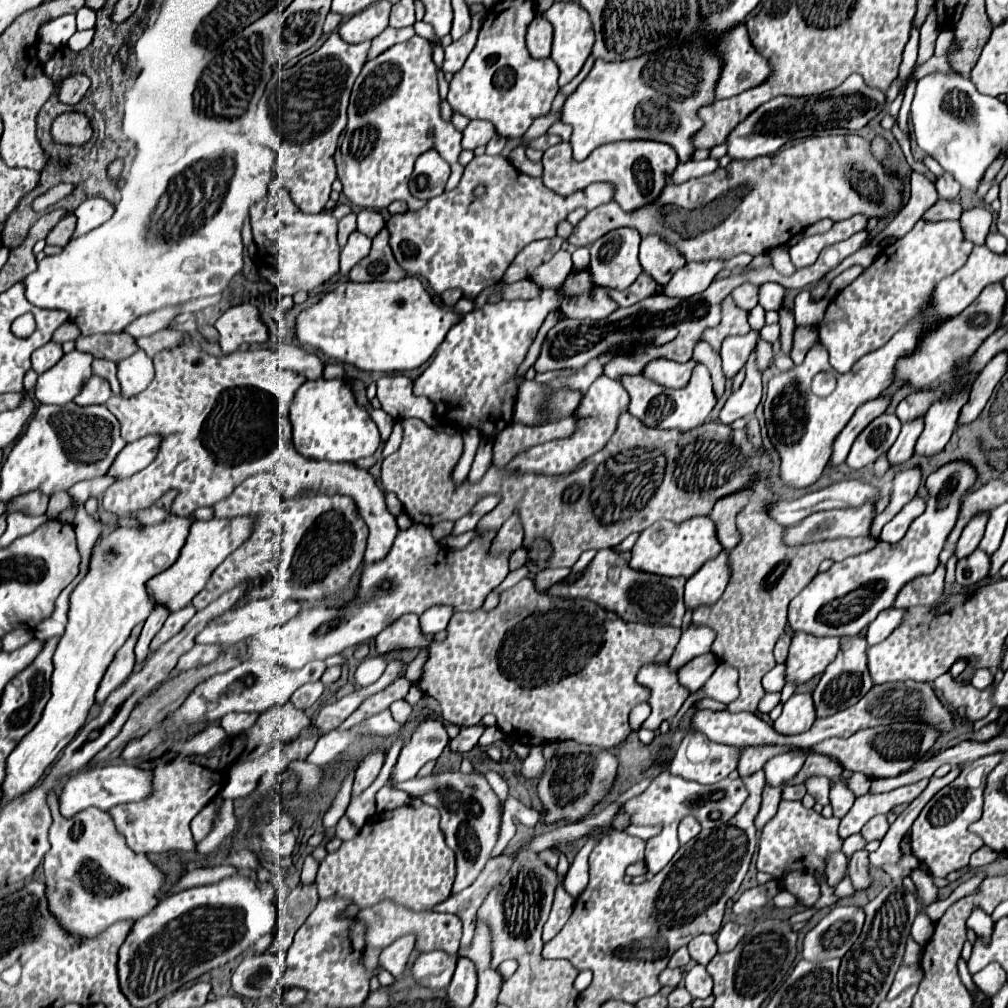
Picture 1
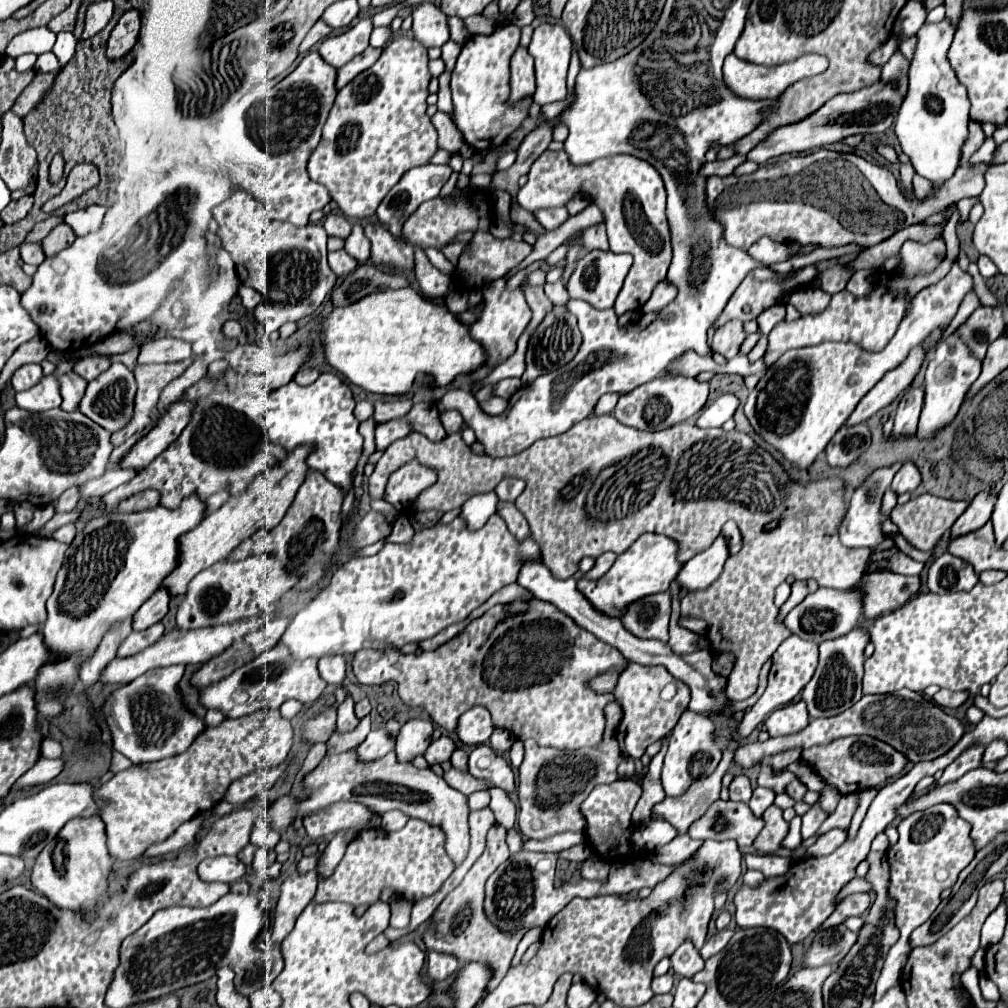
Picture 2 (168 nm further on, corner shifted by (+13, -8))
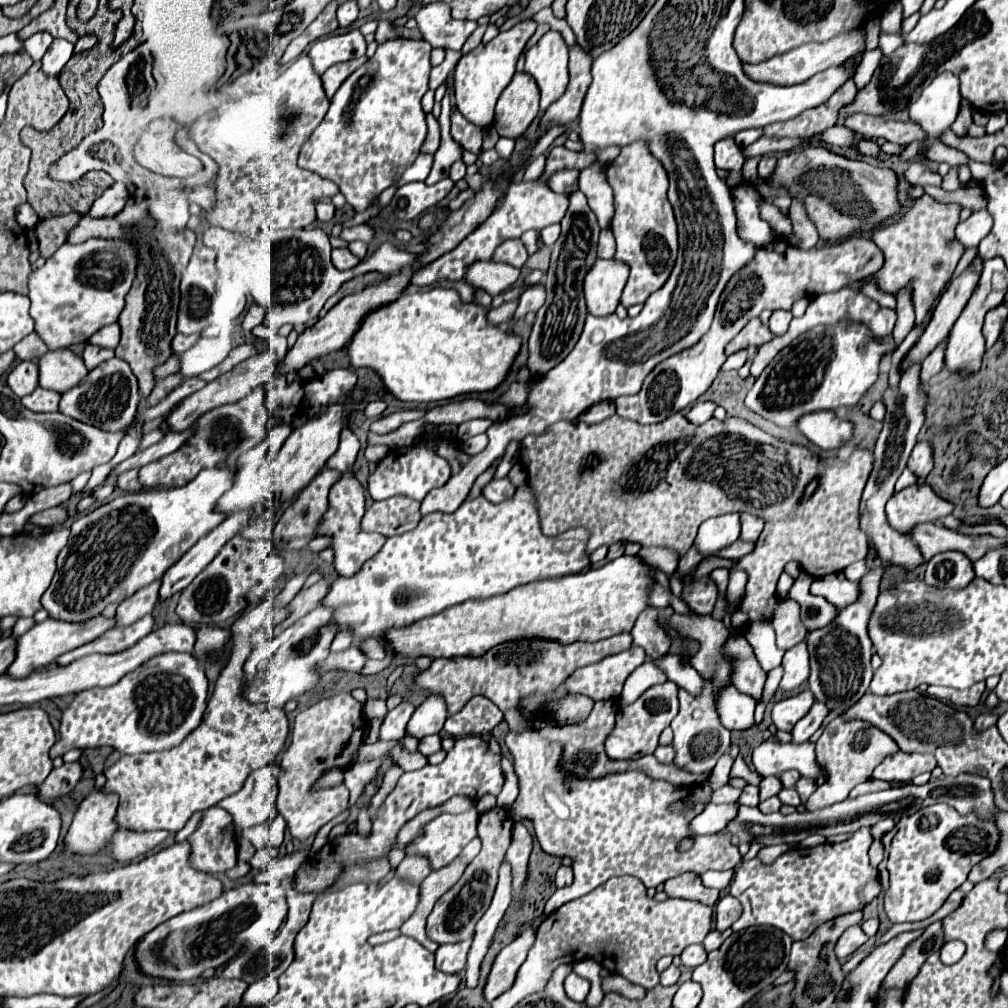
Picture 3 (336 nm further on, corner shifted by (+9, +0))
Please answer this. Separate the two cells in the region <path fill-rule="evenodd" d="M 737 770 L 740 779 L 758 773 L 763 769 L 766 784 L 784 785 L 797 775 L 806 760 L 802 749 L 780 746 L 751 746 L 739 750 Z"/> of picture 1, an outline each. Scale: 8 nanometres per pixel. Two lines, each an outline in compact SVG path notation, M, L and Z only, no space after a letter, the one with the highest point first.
M751 746L743 750L739 750L740 757L738 758L737 770L739 771L740 779L752 774L758 773L761 770L767 760L774 758L777 754L783 754L787 752L794 752L798 748L793 747L780 747L780 746Z
M798 749L790 753L777 754L774 758L767 760L762 768L766 784L770 784L770 786L784 785L801 770L806 757L806 753L802 749Z

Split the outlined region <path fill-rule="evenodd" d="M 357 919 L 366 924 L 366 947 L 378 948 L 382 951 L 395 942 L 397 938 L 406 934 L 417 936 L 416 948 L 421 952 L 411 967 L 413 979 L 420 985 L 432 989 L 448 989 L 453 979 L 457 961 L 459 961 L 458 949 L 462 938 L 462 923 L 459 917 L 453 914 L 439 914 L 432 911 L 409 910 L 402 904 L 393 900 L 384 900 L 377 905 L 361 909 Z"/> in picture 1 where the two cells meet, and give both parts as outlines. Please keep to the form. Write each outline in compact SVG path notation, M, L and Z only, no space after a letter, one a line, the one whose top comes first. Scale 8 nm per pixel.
M384 900L377 905L361 909L357 914L357 919L366 924L366 947L378 948L382 951L395 942L397 938L406 934L417 936L416 948L421 953L443 950L448 954L458 954L460 940L462 938L462 923L459 917L453 914L439 914L432 911L409 910L402 904L397 904L393 900Z
M443 950L421 953L410 970L413 979L420 986L448 989L459 957L458 954L448 954Z

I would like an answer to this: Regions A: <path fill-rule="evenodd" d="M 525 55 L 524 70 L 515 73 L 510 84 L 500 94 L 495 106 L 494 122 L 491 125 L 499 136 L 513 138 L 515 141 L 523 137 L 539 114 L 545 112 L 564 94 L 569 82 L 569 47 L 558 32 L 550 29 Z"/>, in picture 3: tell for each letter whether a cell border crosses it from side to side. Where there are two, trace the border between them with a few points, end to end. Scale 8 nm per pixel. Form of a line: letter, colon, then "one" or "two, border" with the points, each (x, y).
A: two, border (523, 71), (534, 80), (539, 91), (539, 113)

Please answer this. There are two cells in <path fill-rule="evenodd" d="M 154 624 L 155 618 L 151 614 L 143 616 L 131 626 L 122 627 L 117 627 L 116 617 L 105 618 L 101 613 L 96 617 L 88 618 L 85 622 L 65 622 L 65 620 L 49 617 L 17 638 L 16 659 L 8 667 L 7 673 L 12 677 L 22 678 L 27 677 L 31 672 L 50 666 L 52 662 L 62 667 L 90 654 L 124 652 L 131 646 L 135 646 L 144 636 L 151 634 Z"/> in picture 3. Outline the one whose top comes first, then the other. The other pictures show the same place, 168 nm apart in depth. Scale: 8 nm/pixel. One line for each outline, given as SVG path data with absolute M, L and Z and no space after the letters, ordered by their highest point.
M101 613L85 622L65 622L52 617L46 618L44 622L35 624L31 630L17 638L16 659L8 667L7 673L15 678L27 677L31 672L50 666L61 654L96 640L114 627L117 627L116 617L105 618Z
M147 614L139 621L132 623L131 626L114 627L114 629L107 630L96 640L61 654L55 662L59 667L62 667L90 654L118 654L118 652L124 652L131 646L135 646L144 636L151 634L154 624L155 618L151 614Z

